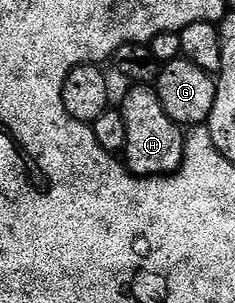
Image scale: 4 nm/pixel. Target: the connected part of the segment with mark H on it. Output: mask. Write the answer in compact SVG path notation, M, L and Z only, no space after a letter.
M137 84L129 87L124 96L124 151L123 163L134 176L170 176L184 161L186 132L176 124L162 106L155 87Z

